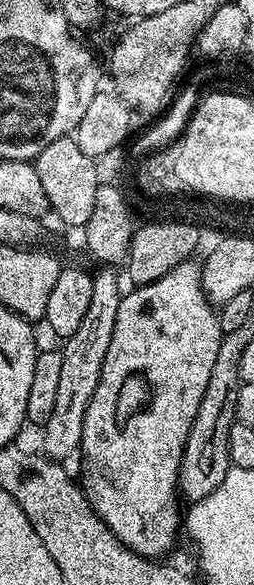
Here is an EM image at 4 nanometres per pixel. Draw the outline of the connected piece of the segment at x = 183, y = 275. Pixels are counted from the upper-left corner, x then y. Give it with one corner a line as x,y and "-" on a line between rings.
192,259
185,260
175,270
163,274
150,284
143,284
134,287
134,292
126,291
119,302
119,312
115,319
114,334
107,347
106,357
103,358
102,373
99,374
98,386
95,387
90,404
86,408
83,417
83,432
80,446
80,455
85,455
85,480
83,479
83,491
89,497
89,504
93,513
117,535
120,544
130,548
137,556
146,558
161,558
165,551
177,540
177,527
182,527
183,512
177,509
179,501
178,480
180,478
181,455
184,453
184,446
188,434
195,420
195,414
199,411
199,404
207,388
207,382
211,379
211,370
214,369
215,358
218,357
219,346
222,340
221,321
214,305
209,303
205,291
201,285
201,264

